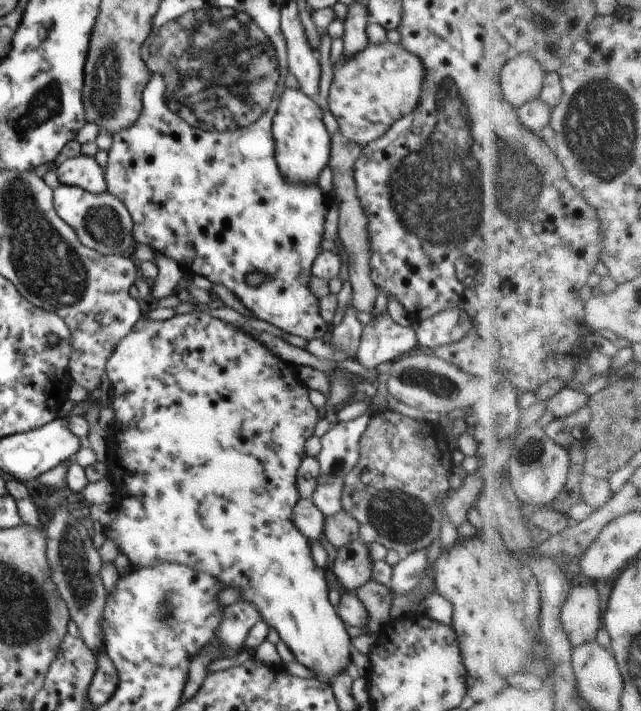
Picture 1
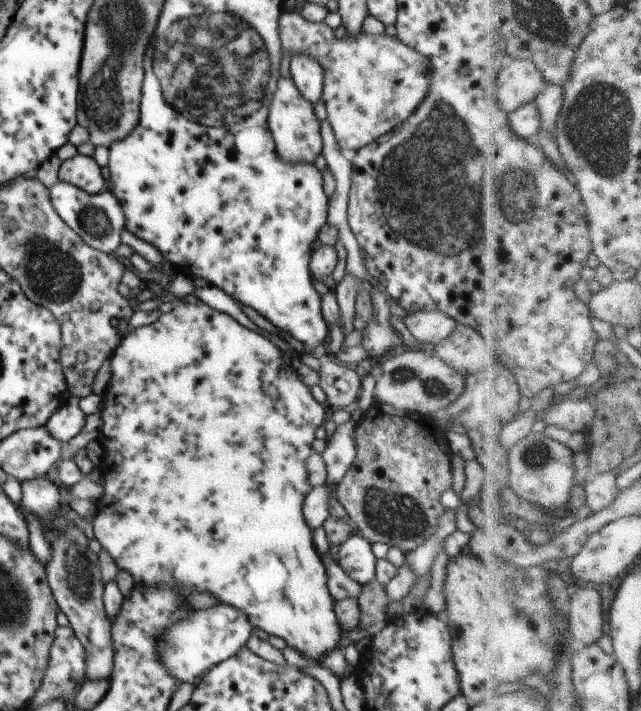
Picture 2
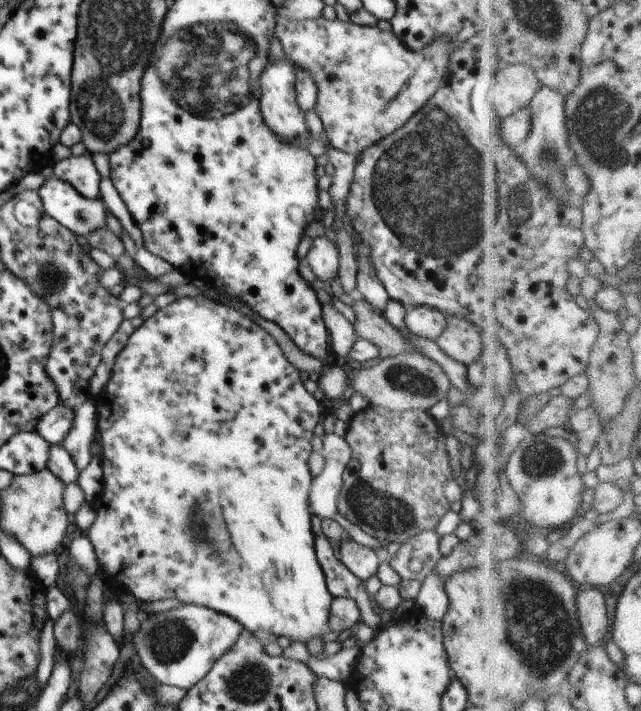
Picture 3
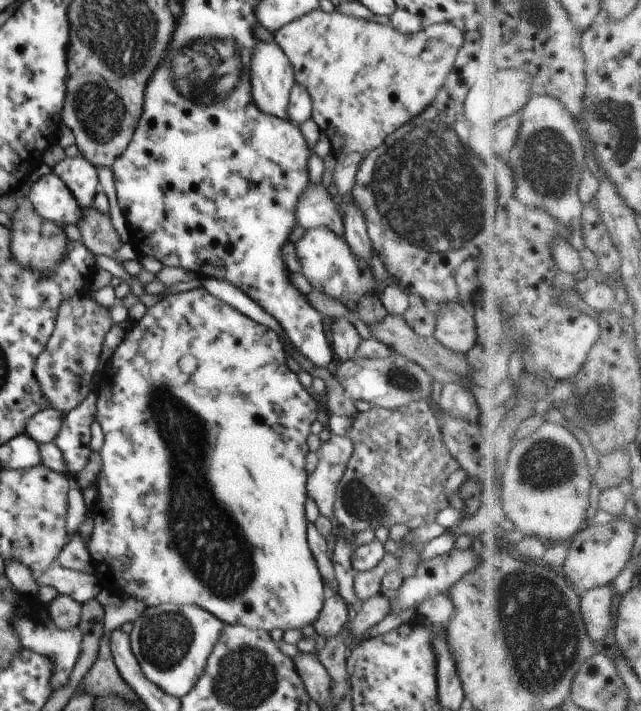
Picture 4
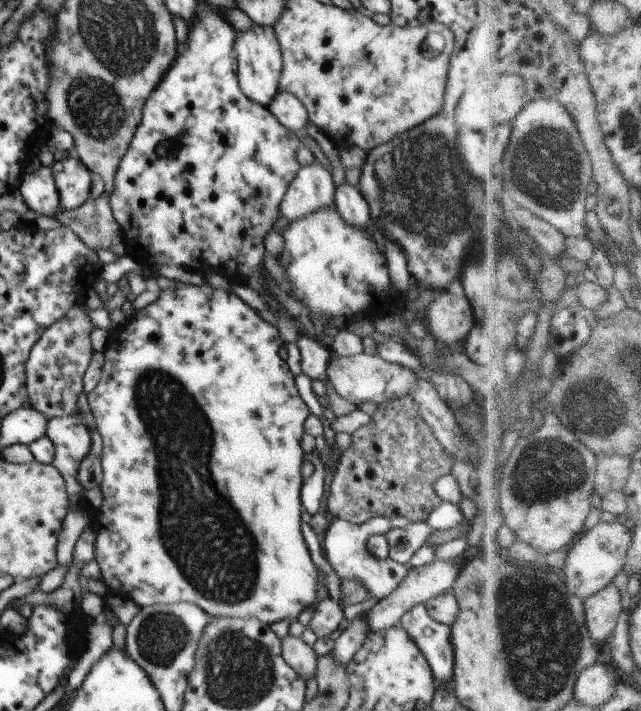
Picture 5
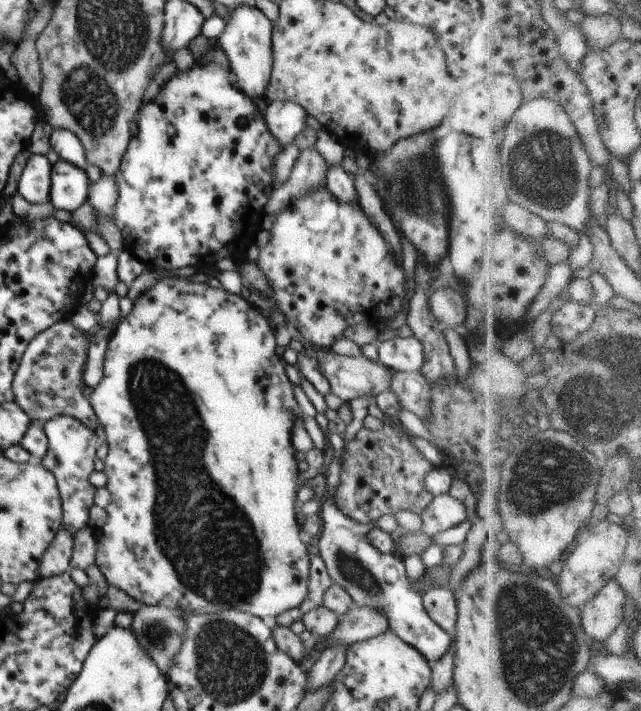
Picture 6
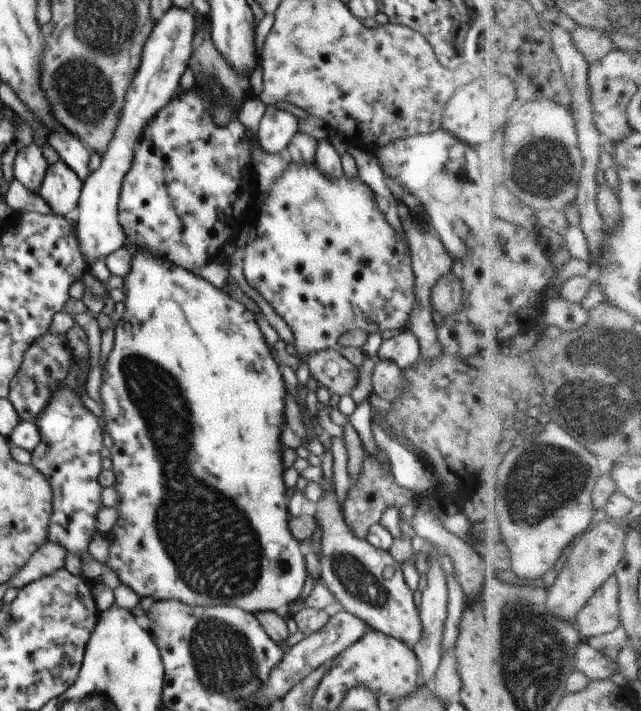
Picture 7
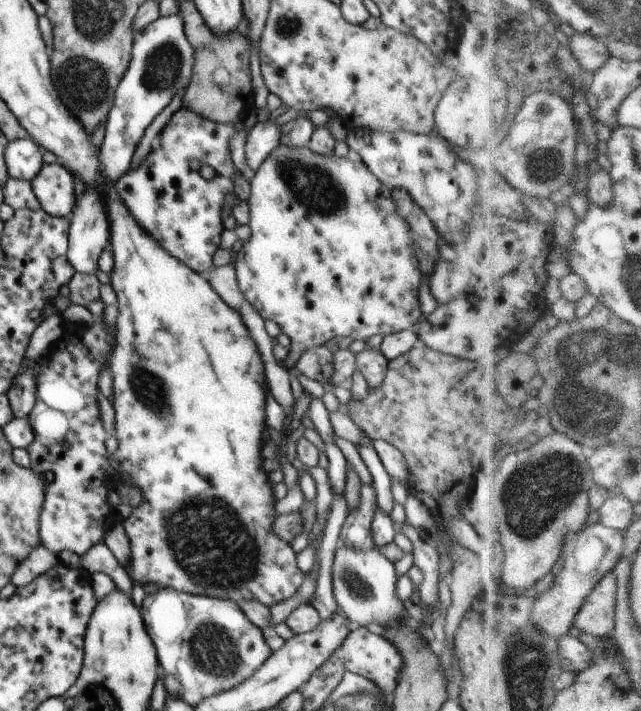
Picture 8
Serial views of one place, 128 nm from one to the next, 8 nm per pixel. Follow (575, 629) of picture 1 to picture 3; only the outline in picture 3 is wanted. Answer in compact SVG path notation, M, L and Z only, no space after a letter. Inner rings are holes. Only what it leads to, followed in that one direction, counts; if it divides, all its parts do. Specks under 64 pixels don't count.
M598 588L579 593L579 607L583 631L593 647L604 643L610 632L610 614L606 606L606 596Z

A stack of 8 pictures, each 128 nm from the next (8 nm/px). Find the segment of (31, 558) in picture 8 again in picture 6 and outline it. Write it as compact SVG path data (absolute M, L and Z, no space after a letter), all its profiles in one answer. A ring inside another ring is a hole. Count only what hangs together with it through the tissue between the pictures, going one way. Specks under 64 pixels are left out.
M61 528L40 560L38 576L49 578L69 571L72 552L73 536L68 530Z

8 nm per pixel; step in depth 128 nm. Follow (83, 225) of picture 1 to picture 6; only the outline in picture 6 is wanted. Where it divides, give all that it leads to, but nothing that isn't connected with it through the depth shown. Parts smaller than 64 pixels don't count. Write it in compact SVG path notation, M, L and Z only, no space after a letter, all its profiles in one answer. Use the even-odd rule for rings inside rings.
M32 154L18 180L12 187L32 204L47 204L50 197L52 165L46 156Z

